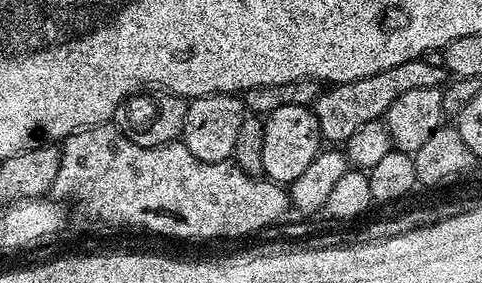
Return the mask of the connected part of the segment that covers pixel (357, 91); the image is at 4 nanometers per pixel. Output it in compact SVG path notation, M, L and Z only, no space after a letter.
M426 57L414 58L405 64L397 64L397 68L385 68L385 72L377 72L377 76L365 76L361 80L328 85L313 107L320 135L326 141L328 138L331 141L328 143L331 144L346 143L365 124L382 119L393 100L405 96L405 92L413 92L413 88L442 87L449 78L446 69L438 61L427 61L431 60Z

